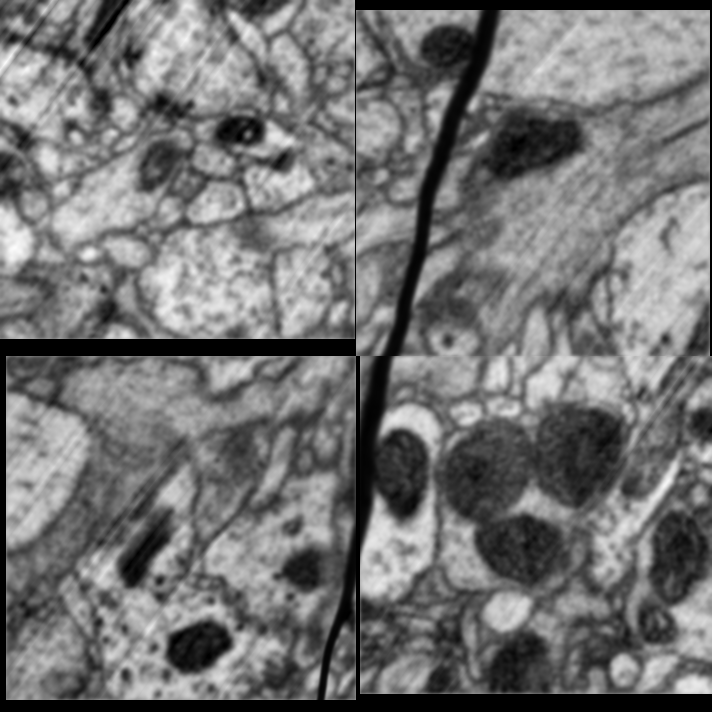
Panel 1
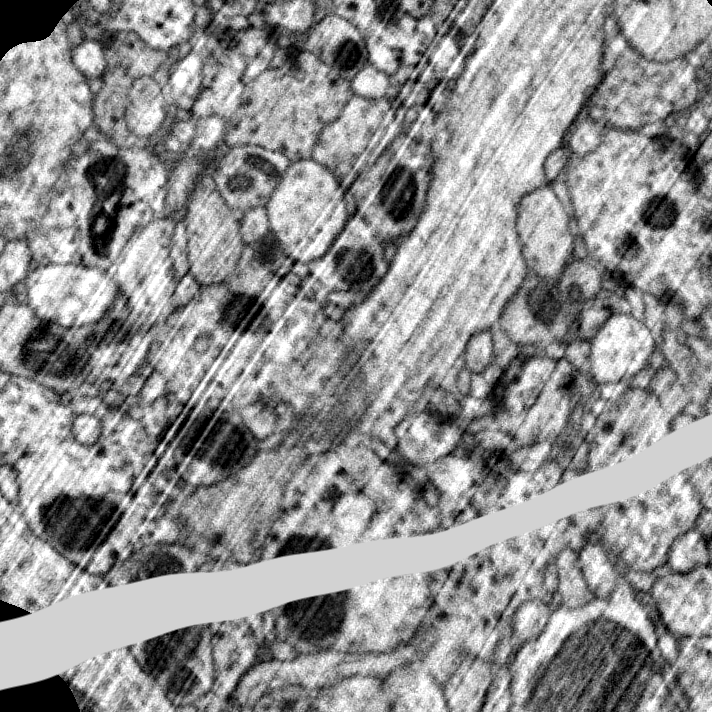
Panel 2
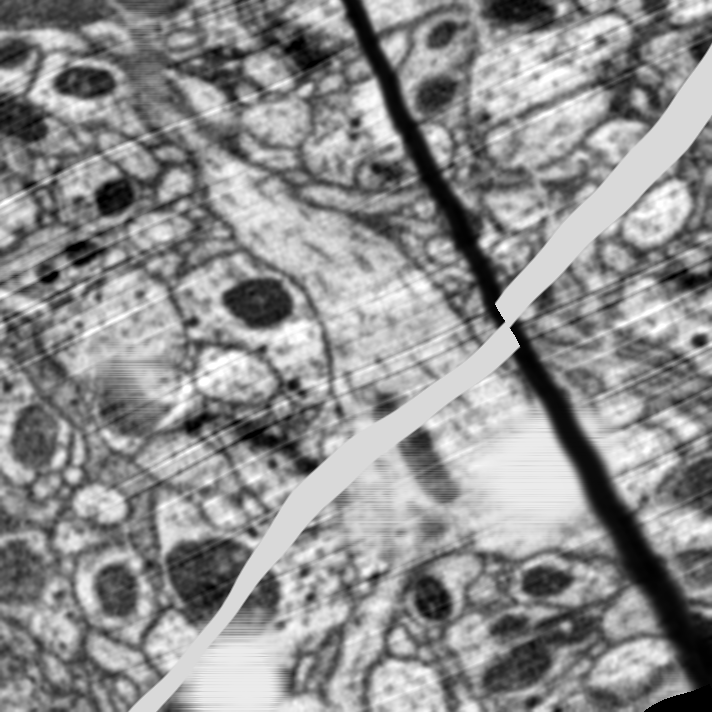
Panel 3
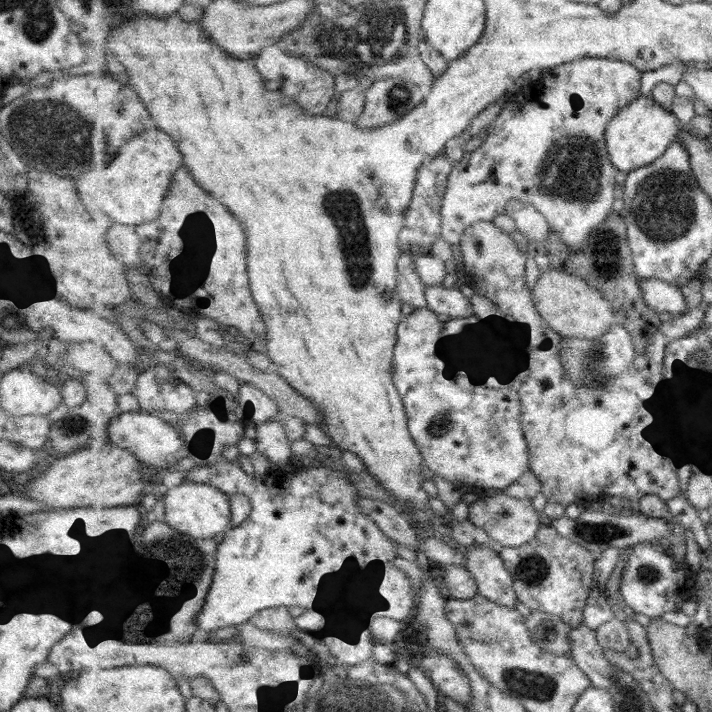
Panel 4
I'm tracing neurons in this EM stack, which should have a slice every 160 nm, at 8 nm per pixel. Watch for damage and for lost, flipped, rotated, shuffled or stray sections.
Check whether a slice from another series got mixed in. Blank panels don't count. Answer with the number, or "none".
1

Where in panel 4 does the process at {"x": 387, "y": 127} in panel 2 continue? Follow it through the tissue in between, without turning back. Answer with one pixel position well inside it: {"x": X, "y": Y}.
{"x": 587, "y": 442}

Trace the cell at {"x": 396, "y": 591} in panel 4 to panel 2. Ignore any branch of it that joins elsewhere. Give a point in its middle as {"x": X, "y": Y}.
{"x": 543, "y": 226}

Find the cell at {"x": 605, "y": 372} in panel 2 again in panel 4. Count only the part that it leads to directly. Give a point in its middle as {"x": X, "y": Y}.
{"x": 201, "y": 511}

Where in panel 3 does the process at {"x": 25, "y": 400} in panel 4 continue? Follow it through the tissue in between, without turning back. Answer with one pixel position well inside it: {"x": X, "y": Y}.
{"x": 666, "y": 207}

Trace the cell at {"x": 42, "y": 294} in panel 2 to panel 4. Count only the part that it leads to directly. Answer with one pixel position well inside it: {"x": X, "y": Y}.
{"x": 641, "y": 134}

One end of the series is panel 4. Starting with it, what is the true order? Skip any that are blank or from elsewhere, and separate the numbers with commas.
4, 3, 2

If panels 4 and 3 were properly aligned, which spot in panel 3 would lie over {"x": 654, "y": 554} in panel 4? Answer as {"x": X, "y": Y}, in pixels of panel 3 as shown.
{"x": 0, "y": 257}

